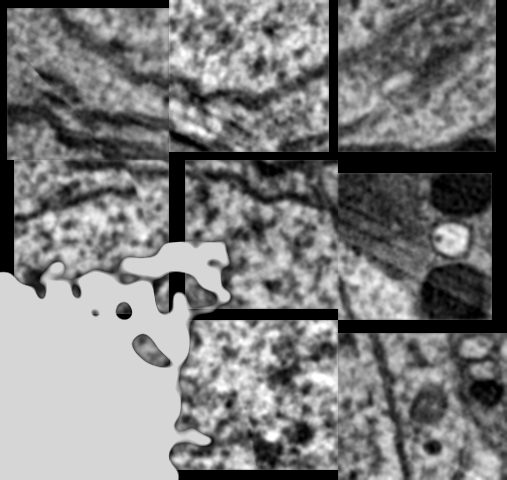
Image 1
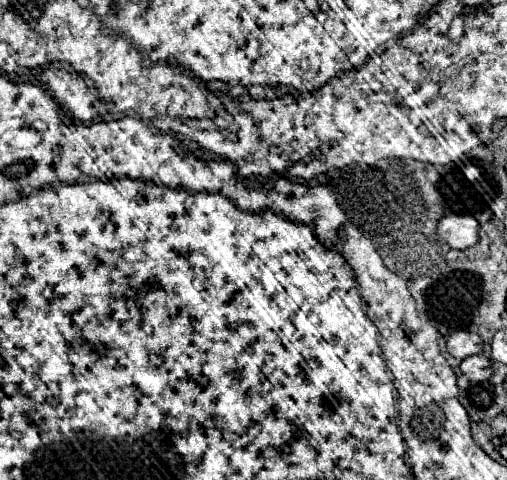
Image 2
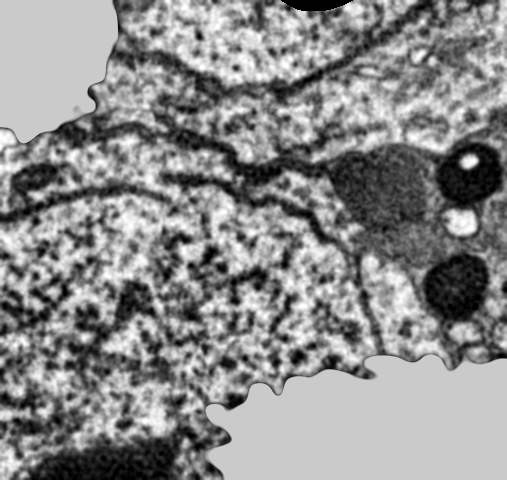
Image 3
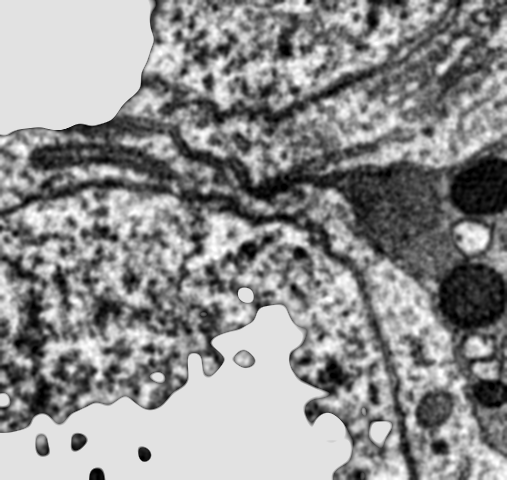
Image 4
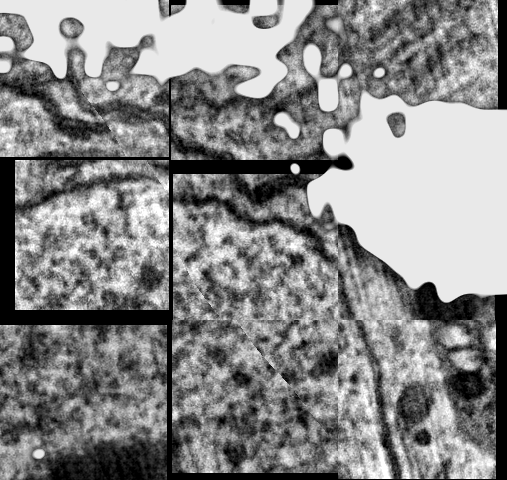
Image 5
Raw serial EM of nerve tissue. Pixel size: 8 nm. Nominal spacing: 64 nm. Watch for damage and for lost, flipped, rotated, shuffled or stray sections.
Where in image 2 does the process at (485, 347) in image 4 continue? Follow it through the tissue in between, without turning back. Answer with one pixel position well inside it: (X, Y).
(462, 344)

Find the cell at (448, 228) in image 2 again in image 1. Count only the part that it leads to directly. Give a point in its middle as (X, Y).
(452, 240)

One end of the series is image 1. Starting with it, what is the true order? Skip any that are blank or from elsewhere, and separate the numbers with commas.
1, 4, 5, 3, 2

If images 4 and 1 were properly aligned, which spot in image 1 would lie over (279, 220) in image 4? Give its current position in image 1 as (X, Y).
(289, 197)

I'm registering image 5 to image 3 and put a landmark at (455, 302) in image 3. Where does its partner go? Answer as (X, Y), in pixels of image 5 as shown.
(440, 317)

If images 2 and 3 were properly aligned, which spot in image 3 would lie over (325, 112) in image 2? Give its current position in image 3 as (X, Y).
(321, 100)

